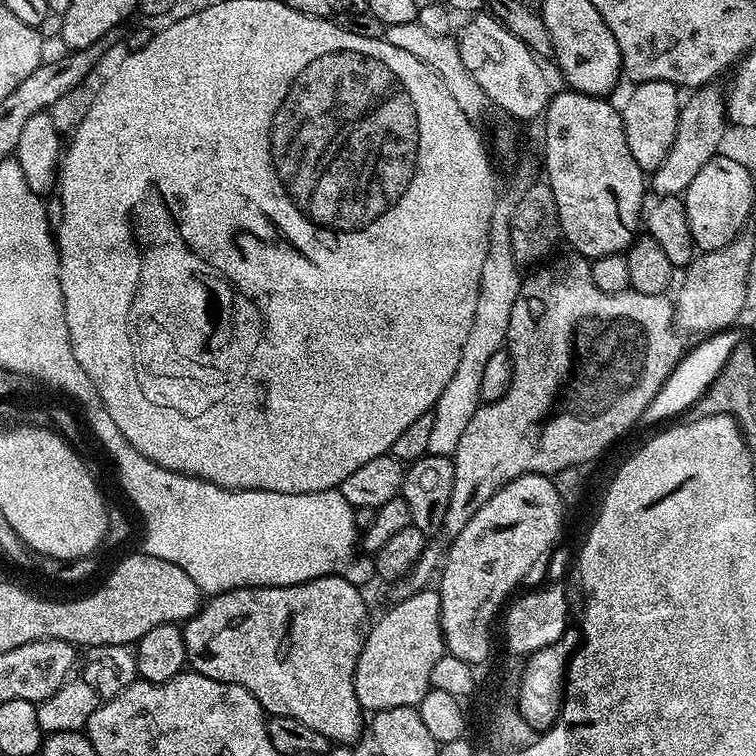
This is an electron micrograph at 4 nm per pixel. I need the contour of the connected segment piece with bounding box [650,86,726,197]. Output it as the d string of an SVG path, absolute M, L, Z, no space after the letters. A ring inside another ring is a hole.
M705 86L695 89L692 96L683 101L680 117L678 118L678 130L674 134L674 142L670 146L670 154L662 166L658 166L650 176L650 188L656 191L657 197L678 196L683 197L684 192L694 182L698 170L710 162L718 154L719 142L722 139L726 125L726 96L719 92L716 86Z

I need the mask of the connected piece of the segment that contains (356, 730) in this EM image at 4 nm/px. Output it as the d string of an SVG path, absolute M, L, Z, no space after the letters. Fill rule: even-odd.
M333 574L331 576L319 576L317 580L307 580L301 584L285 584L283 586L265 586L263 588L235 588L229 592L217 592L212 600L203 605L200 611L183 625L184 641L186 642L186 654L191 671L202 674L206 678L214 678L218 682L237 684L250 694L264 707L265 713L274 716L289 716L298 718L298 722L306 722L313 730L318 730L330 742L340 746L355 745L355 740L360 736L360 727L365 727L366 716L362 711L359 700L355 696L355 670L359 655L362 654L364 640L368 636L370 619L368 620L368 604L359 587L347 575Z

